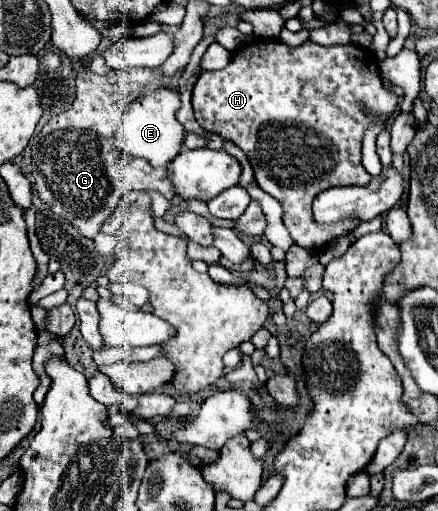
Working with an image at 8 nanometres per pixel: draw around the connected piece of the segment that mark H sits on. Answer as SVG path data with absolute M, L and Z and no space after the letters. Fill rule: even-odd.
M254 39L242 45L230 63L220 71L204 71L192 93L194 115L206 131L214 131L230 141L234 141L250 159L256 173L264 169L266 185L260 185L268 195L272 195L282 205L282 219L290 231L296 245L304 249L320 249L326 243L352 233L359 222L343 219L338 223L318 223L312 215L314 197L338 185L364 187L370 183L372 175L362 167L362 135L368 125L360 103L372 111L394 111L398 105L398 95L384 89L380 79L380 69L374 53L370 49L360 49L358 45L318 45L314 41L304 41L300 47L288 47L278 39Z

